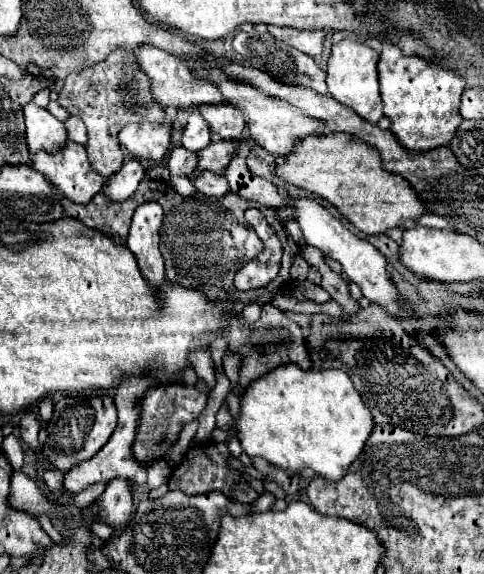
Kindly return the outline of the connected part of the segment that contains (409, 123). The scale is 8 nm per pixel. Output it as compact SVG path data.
M383 40L377 70L385 116L391 118L391 130L399 142L411 152L427 152L449 144L461 124L459 100L465 90L465 78L439 62L421 56L405 56L397 44L387 40Z

